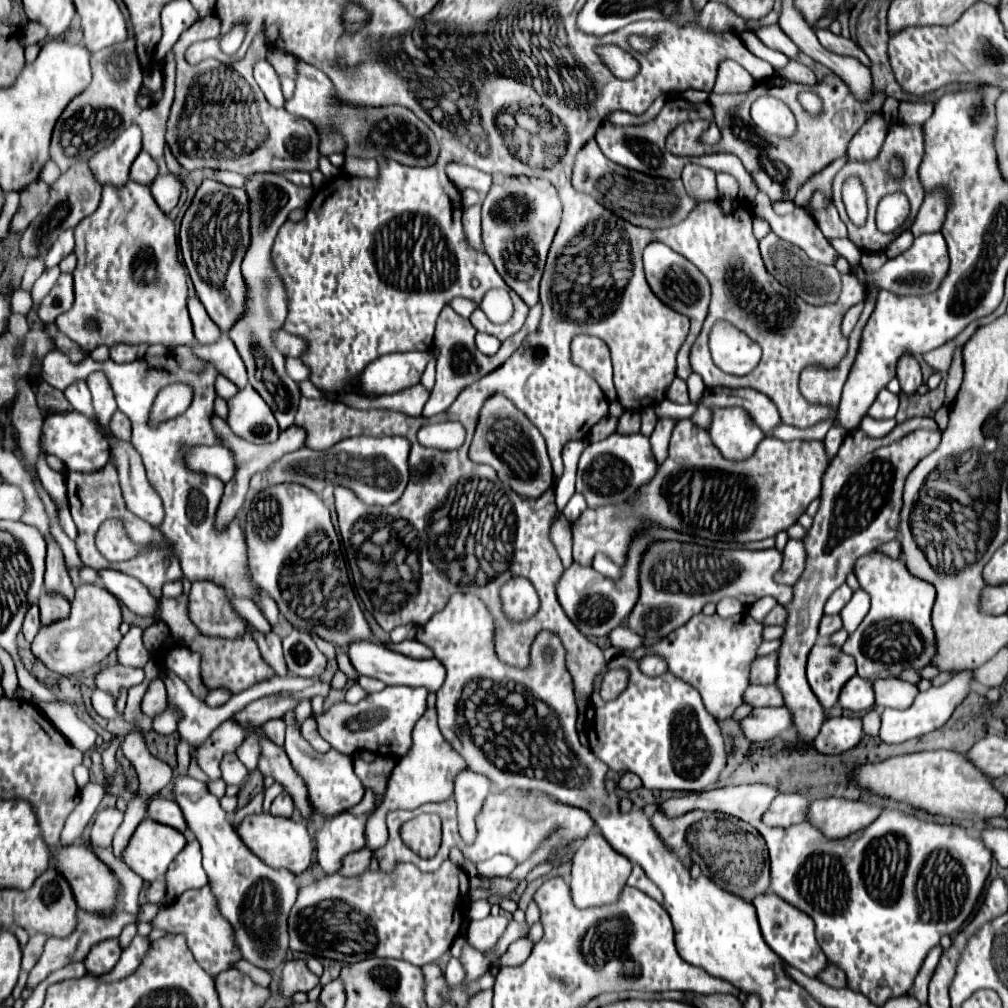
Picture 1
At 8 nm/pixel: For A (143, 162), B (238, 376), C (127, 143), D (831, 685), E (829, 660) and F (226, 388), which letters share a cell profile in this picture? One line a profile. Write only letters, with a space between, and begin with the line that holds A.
A
B
C
D E
F

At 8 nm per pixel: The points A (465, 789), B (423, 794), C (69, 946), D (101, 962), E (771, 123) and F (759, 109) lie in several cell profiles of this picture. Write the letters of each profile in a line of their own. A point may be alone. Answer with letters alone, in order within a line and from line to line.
A
B
C
D
E F

